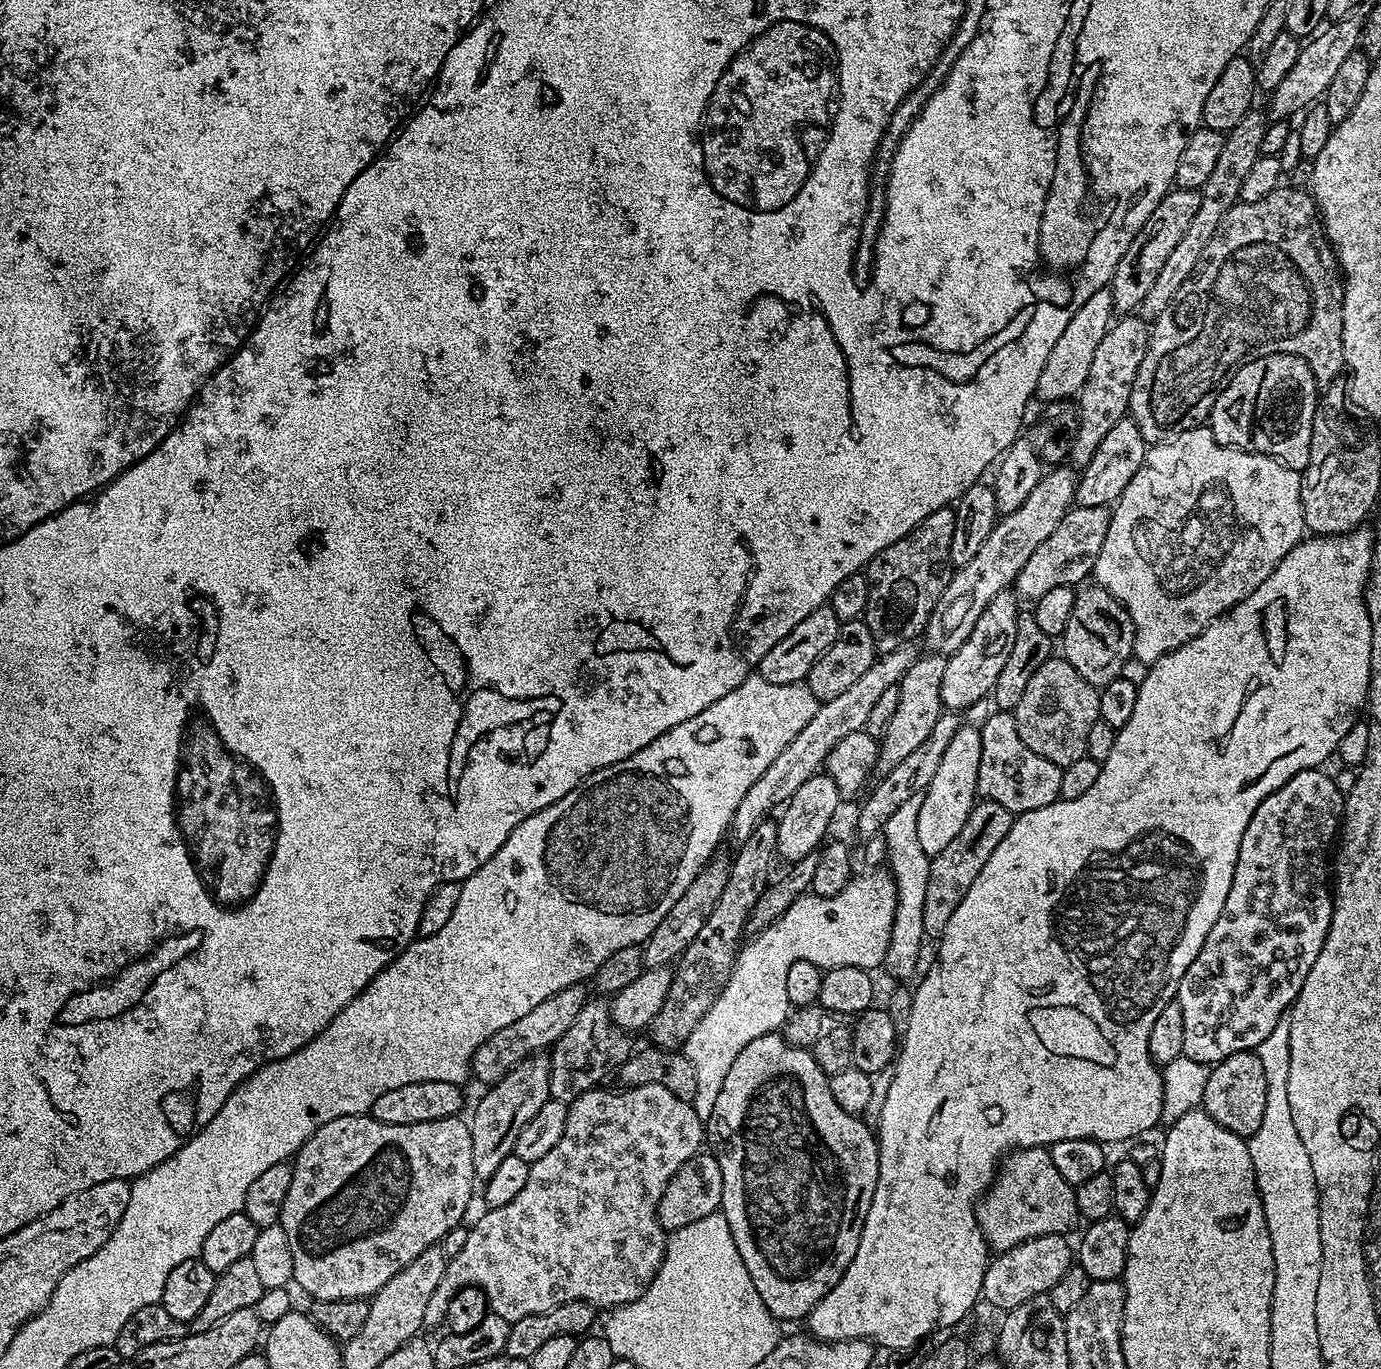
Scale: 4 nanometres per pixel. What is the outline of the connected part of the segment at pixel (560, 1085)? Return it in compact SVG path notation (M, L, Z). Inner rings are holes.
M600 998L589 999L588 1003L582 1006L578 1018L574 1018L570 1030L558 1038L558 1042L550 1049L550 1097L553 1100L560 1100L564 1104L571 1104L582 1094L586 1094L590 1089L597 1087L601 1083L603 1076L611 1074L615 1068L623 1069L627 1065L629 1056L634 1051L629 1033L617 1028L612 1020L612 1010L607 1003L604 1004Z

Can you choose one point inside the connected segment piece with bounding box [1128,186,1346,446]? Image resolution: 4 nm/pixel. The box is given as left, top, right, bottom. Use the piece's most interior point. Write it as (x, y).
(1285, 293)

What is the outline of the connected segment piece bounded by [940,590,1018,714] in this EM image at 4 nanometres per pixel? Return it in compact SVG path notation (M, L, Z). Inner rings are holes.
M1005 590L997 594L982 610L978 622L974 622L974 630L970 630L970 638L958 646L958 650L946 659L946 670L942 670L942 690L940 702L945 709L957 714L963 708L972 708L980 699L991 697L992 689L998 682L998 674L1002 674L1002 666L1006 666L1006 658L1010 658L1010 650L1014 647L1014 634L1018 631L1016 618L1018 615L1017 597Z

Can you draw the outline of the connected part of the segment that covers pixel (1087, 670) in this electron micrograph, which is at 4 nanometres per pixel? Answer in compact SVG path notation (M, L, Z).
M1099 586L1091 587L1081 587L1074 598L1074 610L1070 610L1070 622L1066 622L1062 637L1062 656L1086 682L1101 688L1115 680L1122 666L1133 659L1134 625L1130 614L1107 590Z

